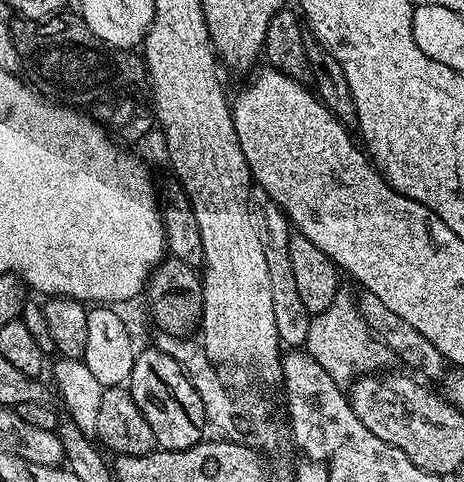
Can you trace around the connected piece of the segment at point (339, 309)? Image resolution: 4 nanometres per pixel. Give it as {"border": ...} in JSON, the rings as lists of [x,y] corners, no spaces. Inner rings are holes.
{"border":[[[338,294],[337,299],[325,312],[314,314],[309,320],[309,332],[305,342],[307,354],[331,377],[338,385],[349,385],[358,377],[380,372],[391,360],[391,352],[380,339],[376,338],[365,324],[365,316],[356,302],[353,303],[345,296]]]}

